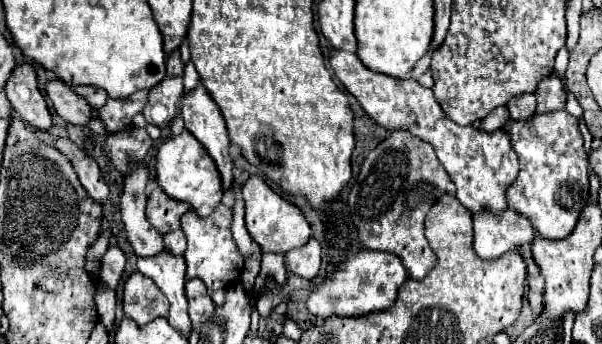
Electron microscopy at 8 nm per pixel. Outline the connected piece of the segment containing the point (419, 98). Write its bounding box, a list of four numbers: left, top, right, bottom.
[329,50,519,214]

